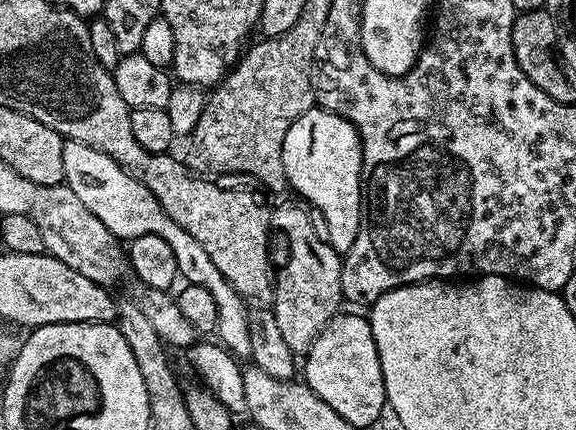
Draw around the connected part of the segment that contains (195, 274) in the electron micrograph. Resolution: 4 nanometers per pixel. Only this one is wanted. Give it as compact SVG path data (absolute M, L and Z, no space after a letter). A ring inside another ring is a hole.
M64 140L63 143L63 181L73 193L121 241L132 241L141 236L153 234L169 243L176 256L178 276L186 284L200 285L213 295L217 303L217 341L236 358L247 359L251 356L249 347L248 302L217 271L213 259L209 259L205 247L188 233L180 224L174 223L156 201L156 197L144 184L129 175L111 156L85 143ZM244 357L244 358L243 358Z

